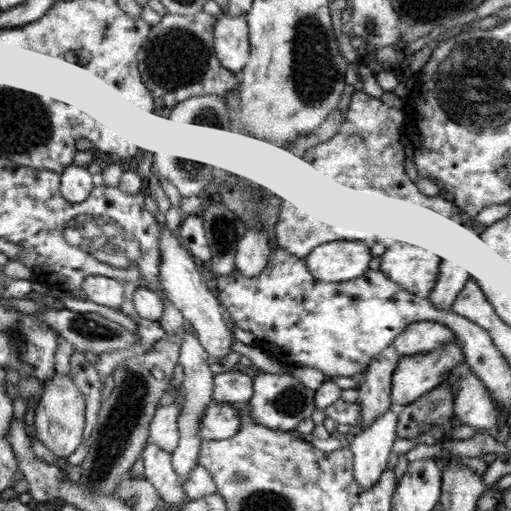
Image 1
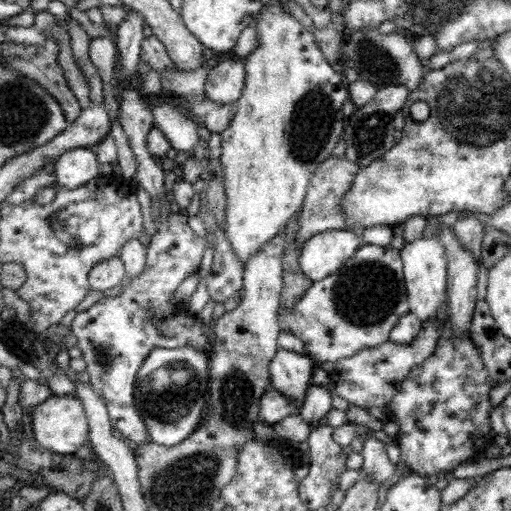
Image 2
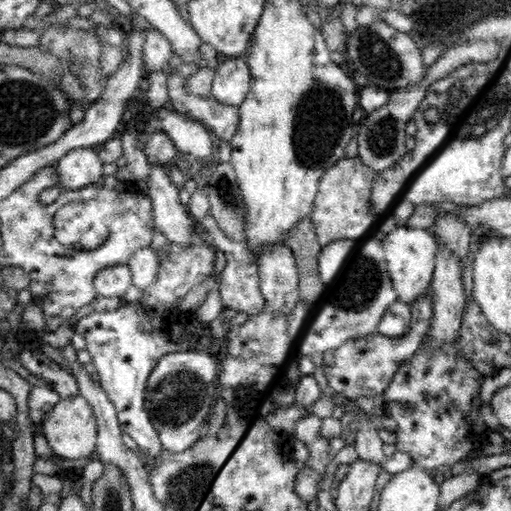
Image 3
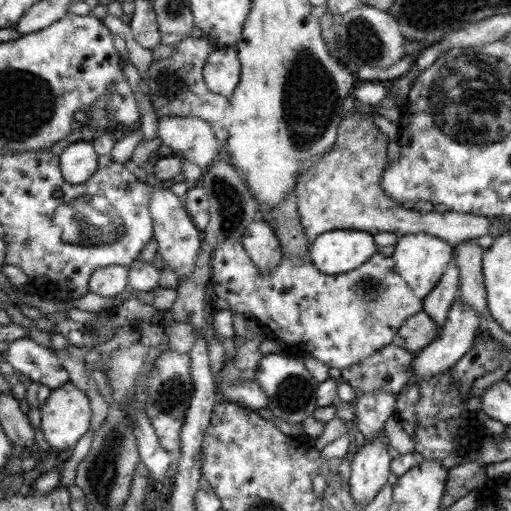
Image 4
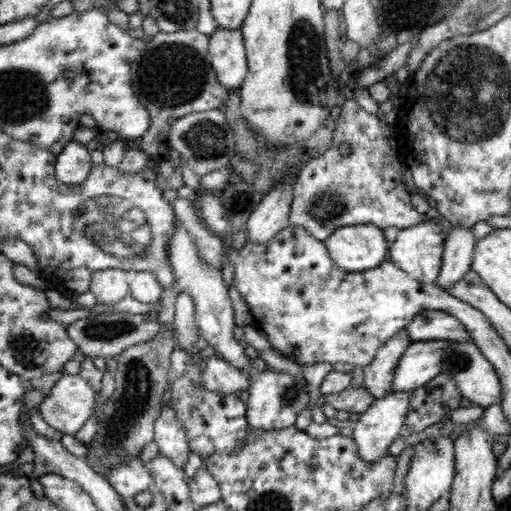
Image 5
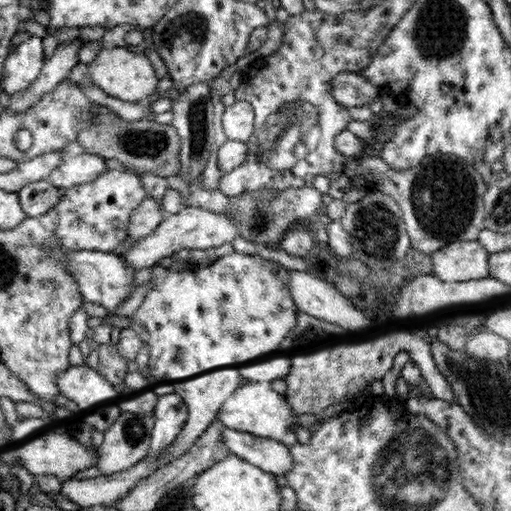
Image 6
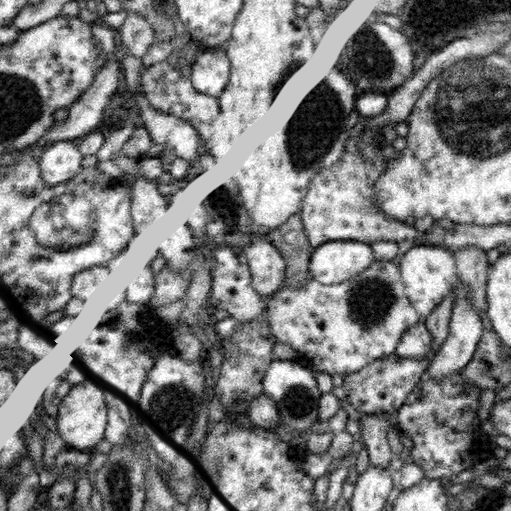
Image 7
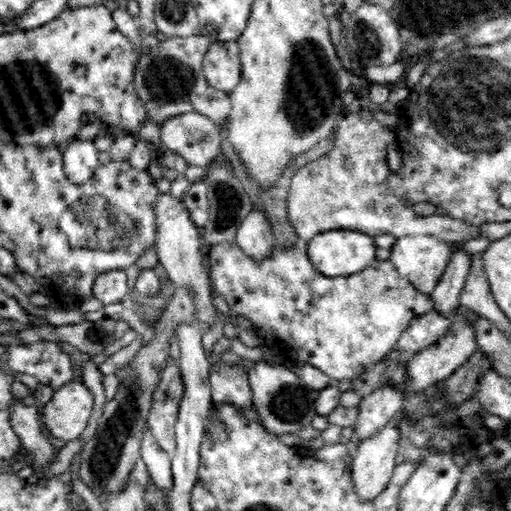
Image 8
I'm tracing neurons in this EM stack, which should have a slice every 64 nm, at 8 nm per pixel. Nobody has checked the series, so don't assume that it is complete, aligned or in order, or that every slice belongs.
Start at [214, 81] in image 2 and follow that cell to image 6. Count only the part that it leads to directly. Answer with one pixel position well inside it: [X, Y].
[462, 261]

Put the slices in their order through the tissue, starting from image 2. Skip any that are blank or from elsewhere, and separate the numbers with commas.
2, 3, 7, 4, 8, 1, 5, 6

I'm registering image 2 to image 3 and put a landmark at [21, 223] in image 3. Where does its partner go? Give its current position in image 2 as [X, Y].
[19, 222]

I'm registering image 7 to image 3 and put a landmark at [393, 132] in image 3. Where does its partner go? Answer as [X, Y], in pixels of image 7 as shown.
[387, 136]

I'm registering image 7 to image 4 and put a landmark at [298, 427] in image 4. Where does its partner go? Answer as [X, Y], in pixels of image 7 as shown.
[302, 438]

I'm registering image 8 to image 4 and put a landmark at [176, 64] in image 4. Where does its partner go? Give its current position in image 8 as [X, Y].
[175, 63]

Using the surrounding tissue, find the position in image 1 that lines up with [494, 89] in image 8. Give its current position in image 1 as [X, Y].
[501, 73]

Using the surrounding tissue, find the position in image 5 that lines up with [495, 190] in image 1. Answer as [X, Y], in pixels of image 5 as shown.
[486, 210]

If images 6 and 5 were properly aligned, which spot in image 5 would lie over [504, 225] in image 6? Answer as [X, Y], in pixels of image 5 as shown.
[192, 10]

